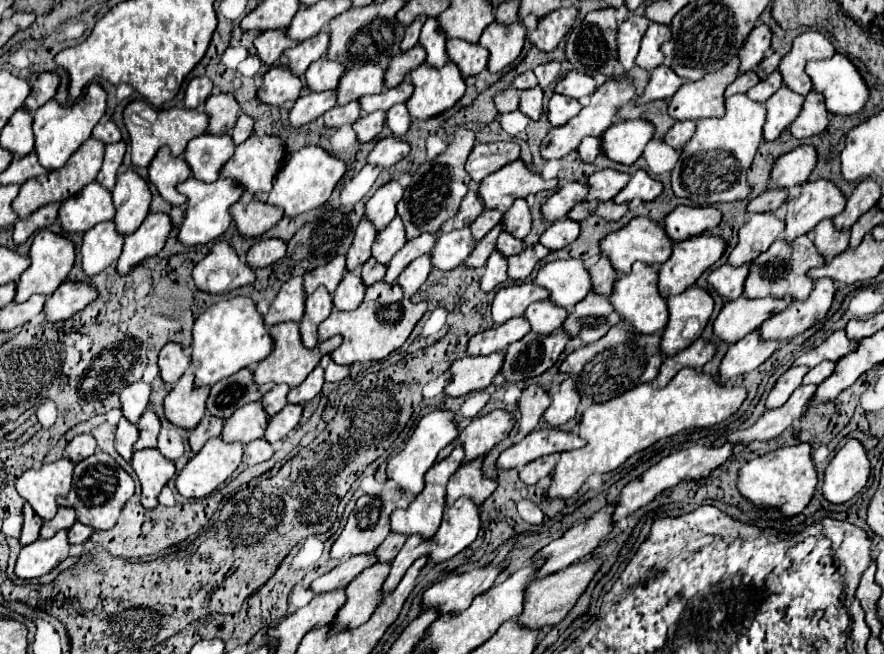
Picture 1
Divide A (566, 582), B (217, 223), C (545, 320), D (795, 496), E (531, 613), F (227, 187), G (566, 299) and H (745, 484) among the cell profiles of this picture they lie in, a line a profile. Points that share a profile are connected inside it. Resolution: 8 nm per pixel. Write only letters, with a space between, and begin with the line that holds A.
A E
B F
C
D H
G

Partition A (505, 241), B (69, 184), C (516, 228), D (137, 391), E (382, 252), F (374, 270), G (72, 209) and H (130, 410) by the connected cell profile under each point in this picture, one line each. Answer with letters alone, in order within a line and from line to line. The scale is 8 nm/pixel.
A
B
C
D H
E
F
G

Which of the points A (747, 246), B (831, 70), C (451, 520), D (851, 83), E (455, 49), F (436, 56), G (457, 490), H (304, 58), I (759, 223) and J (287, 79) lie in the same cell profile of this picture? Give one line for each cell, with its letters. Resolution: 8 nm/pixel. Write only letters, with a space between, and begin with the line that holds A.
A I
B D
C
E
F
G
H
J

